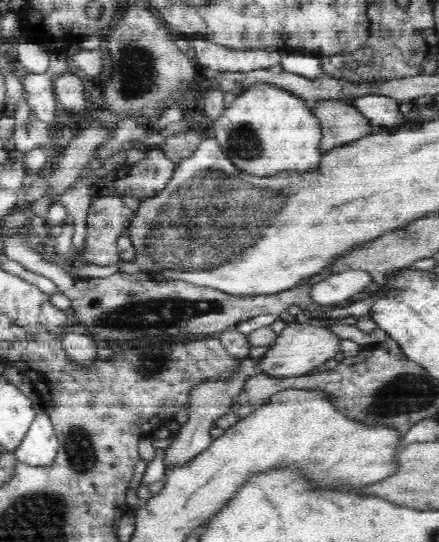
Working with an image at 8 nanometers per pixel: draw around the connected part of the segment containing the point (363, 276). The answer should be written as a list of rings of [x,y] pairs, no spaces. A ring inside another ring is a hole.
[[[348,270],[316,283],[310,291],[310,297],[317,304],[331,306],[360,294],[372,281],[372,275],[369,272]]]

